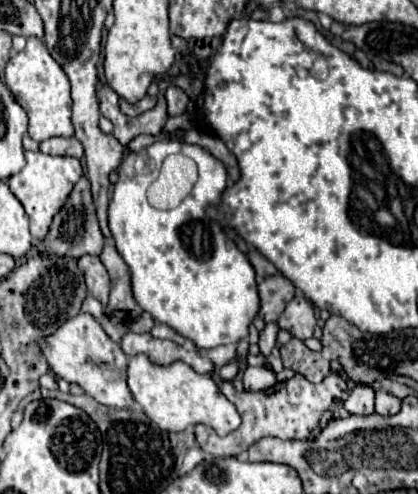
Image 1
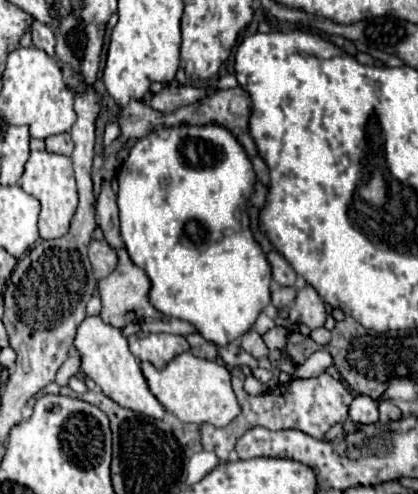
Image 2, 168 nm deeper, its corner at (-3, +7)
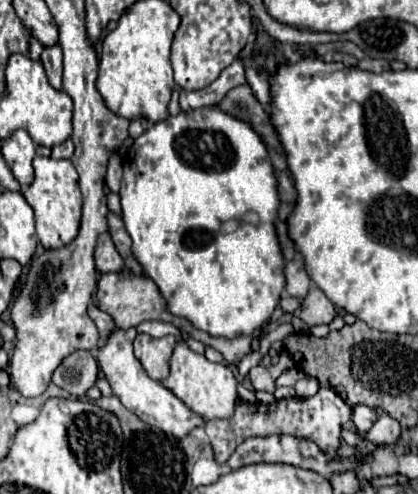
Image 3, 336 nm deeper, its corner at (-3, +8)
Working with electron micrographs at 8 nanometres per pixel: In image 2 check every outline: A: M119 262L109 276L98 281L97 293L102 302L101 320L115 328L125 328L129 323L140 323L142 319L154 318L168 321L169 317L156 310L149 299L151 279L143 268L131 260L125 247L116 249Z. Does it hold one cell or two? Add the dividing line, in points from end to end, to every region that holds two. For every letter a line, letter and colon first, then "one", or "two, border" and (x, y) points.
A: one

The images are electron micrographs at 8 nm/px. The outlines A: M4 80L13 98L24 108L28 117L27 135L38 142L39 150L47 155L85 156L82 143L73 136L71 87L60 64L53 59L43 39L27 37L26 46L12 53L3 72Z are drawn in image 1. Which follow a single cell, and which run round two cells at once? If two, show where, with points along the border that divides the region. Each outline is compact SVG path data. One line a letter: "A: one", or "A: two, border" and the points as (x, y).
A: two, border (72, 136), (50, 136), (38, 143)

